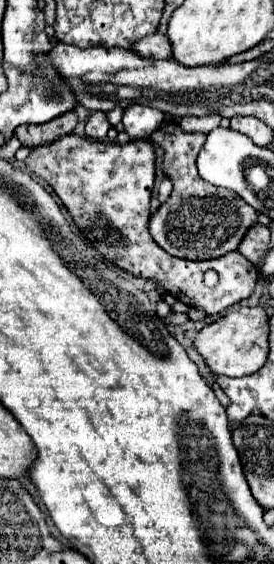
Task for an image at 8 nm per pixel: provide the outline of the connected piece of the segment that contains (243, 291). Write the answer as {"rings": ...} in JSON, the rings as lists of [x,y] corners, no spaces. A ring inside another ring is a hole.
{"rings":[[[70,133],[34,147],[26,159],[26,167],[54,189],[82,235],[90,239],[92,245],[102,245],[108,251],[104,259],[134,277],[156,281],[170,295],[190,307],[200,307],[208,315],[218,315],[230,305],[252,295],[258,281],[258,271],[238,251],[210,261],[188,261],[168,255],[152,239],[148,233],[148,217],[156,173],[154,161],[154,145],[148,139],[134,139],[126,145],[114,145],[90,141],[88,137]],[[208,269],[214,269],[220,275],[216,287],[206,287],[202,283]]]}

